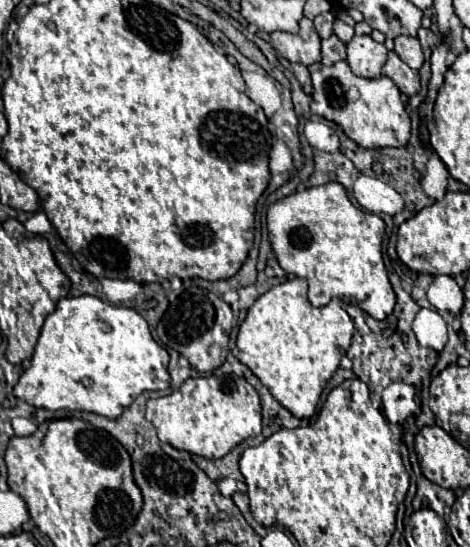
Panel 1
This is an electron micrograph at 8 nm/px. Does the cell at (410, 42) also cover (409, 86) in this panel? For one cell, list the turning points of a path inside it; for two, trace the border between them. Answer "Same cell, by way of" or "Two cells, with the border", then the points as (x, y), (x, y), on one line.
Two cells, with the border (394, 50), (396, 55), (404, 63), (407, 63), (410, 69), (418, 72)

